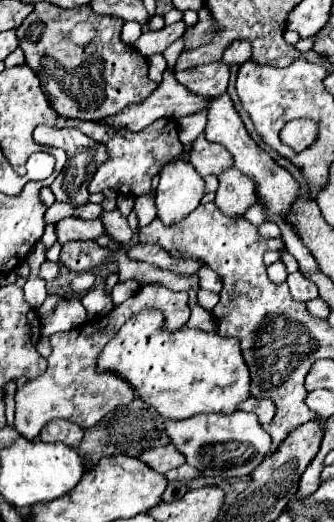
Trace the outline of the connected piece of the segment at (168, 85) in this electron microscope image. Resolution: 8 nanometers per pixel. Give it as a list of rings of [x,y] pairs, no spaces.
[[[166,69],[164,71],[164,79],[162,83],[156,87],[156,91],[144,99],[144,103],[134,103],[132,107],[128,107],[126,111],[120,111],[108,119],[104,119],[102,123],[112,127],[112,129],[128,129],[128,131],[142,131],[144,127],[148,127],[152,121],[160,119],[160,117],[172,117],[172,119],[180,119],[180,117],[186,117],[186,115],[192,115],[192,113],[198,113],[202,107],[206,107],[208,101],[202,97],[202,95],[194,95],[190,93],[184,85],[180,85],[174,77],[174,69]]]

